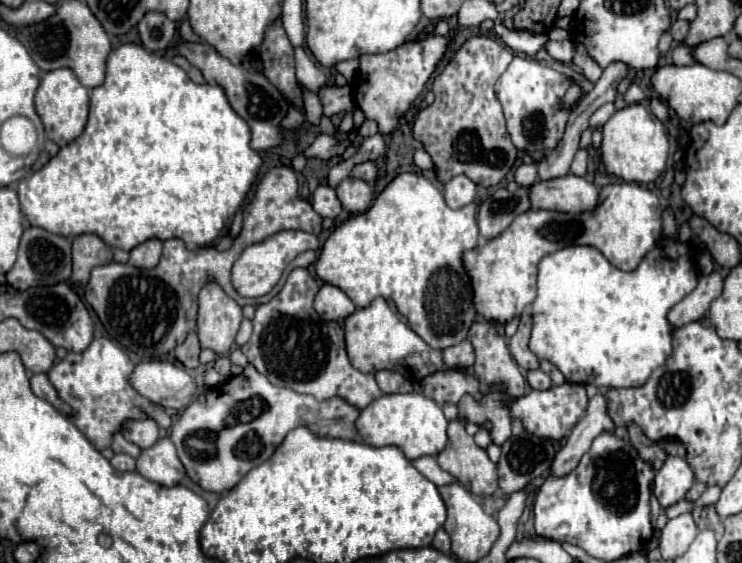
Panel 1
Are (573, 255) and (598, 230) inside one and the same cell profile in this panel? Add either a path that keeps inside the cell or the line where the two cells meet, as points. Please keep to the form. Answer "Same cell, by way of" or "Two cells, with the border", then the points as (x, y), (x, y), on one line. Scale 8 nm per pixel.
Two cells, with the border (537, 271), (538, 264), (544, 256), (557, 252), (559, 249), (575, 245), (588, 245), (597, 248), (617, 268)

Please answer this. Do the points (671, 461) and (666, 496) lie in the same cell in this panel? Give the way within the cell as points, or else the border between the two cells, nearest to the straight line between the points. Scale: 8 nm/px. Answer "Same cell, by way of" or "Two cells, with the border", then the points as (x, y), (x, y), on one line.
Same cell, by way of (675, 479)

